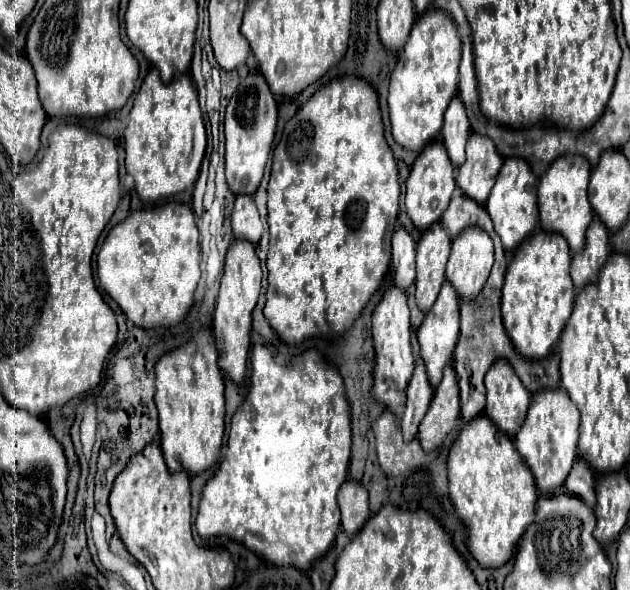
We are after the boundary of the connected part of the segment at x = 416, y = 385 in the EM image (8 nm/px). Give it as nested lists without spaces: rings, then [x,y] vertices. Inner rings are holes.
[[[415,329],[411,331],[411,349],[413,349],[413,357],[415,357],[415,371],[413,371],[413,377],[407,385],[407,409],[401,419],[401,429],[403,429],[405,441],[411,441],[417,435],[417,427],[419,427],[419,423],[429,407],[429,401],[433,397],[433,387],[427,379],[423,359],[419,355]]]

